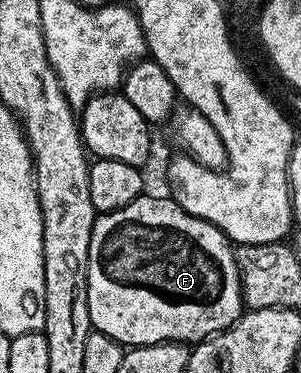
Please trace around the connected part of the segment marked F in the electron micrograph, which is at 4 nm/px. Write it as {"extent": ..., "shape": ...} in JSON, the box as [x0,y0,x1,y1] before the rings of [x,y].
{"extent":[88,193,244,347],"shape":[[[143,193],[136,201],[124,205],[124,209],[116,209],[99,214],[94,221],[92,229],[92,245],[88,245],[88,313],[90,314],[90,325],[93,330],[112,337],[117,343],[131,347],[147,347],[157,343],[184,343],[197,345],[204,339],[216,335],[220,331],[226,331],[244,313],[242,302],[242,273],[238,269],[235,248],[226,238],[219,227],[204,221],[200,217],[192,217],[180,209],[173,199],[163,197],[157,199],[154,195]]]}

